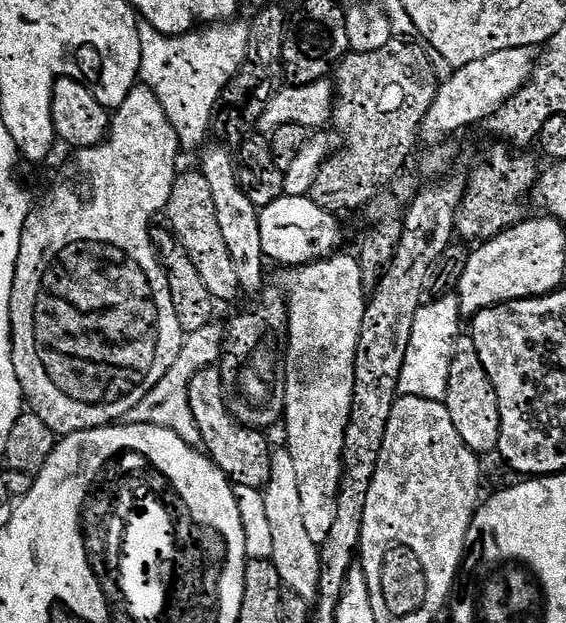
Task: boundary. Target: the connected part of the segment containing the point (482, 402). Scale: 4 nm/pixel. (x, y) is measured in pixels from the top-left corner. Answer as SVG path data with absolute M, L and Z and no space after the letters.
M462 334L455 344L453 360L449 363L447 393L443 402L445 408L451 413L451 421L459 437L463 437L463 441L472 451L484 453L498 448L497 442L501 436L501 414L497 404L497 394L483 369L483 361L479 361L479 353L473 344L472 334Z

